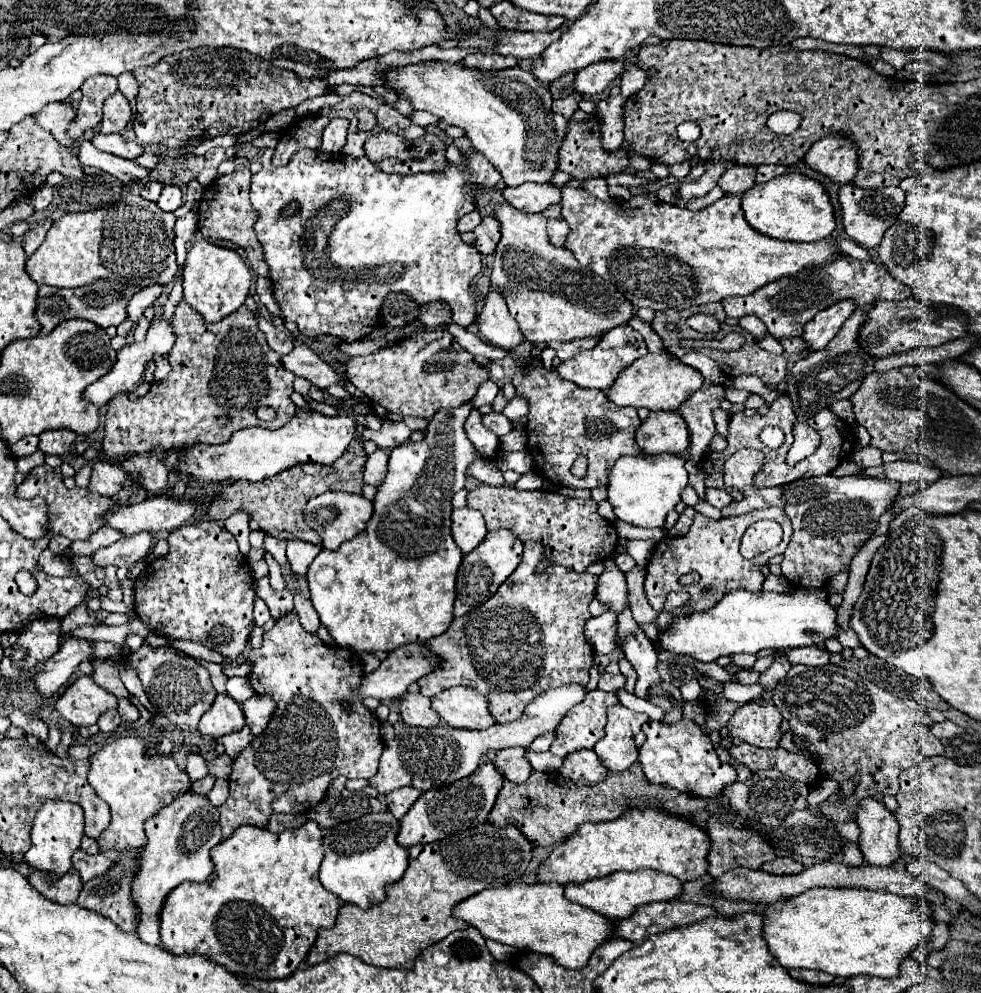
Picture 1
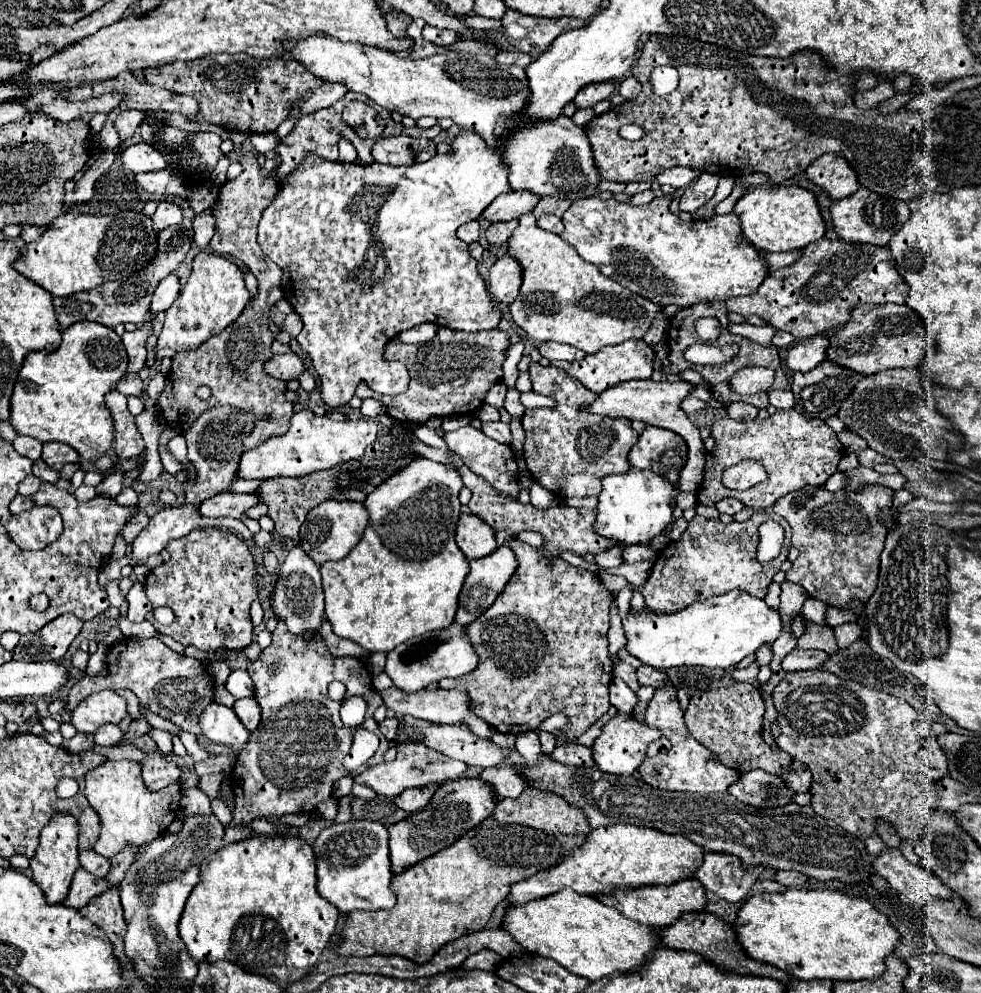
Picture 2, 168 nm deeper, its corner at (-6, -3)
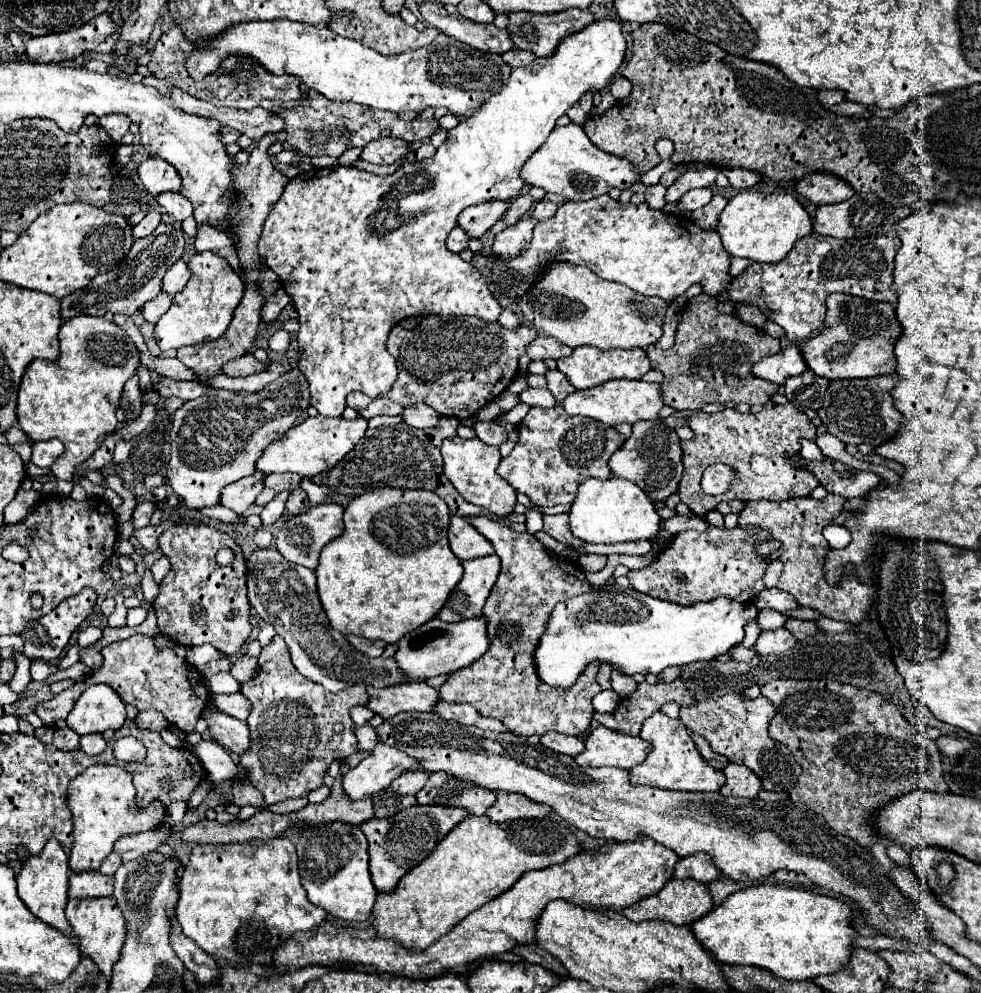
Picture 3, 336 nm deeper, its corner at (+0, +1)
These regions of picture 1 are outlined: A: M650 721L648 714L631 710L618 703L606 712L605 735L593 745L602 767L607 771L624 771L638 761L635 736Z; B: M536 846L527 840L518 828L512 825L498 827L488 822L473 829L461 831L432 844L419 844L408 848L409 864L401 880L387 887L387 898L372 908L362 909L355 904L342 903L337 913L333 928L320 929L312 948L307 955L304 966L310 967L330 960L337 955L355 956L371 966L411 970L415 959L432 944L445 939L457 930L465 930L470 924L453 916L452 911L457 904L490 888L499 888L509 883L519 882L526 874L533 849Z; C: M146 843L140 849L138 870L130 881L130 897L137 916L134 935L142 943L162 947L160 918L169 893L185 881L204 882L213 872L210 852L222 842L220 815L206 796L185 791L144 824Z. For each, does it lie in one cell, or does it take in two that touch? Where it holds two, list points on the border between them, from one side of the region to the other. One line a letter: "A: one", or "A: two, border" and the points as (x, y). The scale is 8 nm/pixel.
A: one
B: one
C: one

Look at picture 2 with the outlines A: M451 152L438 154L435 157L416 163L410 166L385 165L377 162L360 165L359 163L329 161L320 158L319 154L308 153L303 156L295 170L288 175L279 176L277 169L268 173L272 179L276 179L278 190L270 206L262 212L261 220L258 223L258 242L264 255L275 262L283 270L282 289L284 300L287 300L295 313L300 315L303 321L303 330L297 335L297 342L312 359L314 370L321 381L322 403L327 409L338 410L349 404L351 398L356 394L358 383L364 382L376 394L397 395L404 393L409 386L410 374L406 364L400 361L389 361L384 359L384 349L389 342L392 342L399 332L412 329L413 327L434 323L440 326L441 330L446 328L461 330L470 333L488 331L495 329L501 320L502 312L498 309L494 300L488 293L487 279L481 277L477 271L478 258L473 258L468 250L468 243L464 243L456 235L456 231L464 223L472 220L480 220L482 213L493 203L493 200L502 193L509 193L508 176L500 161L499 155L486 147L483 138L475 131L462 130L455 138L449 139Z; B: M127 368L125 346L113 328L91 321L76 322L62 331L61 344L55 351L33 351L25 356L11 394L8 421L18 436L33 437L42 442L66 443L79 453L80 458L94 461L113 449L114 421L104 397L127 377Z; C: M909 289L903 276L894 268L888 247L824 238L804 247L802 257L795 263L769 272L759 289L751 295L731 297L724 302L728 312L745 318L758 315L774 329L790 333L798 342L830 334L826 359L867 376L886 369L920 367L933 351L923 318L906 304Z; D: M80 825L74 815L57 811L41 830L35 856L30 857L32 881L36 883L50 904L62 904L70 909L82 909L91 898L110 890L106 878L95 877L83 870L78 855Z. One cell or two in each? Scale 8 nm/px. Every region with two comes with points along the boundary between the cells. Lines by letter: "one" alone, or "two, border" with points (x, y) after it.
A: one
B: one
C: two, border (905, 304), (895, 302), (859, 304), (850, 311), (850, 317), (847, 321), (830, 334)
D: two, border (80, 868), (72, 876), (68, 892), (62, 903)

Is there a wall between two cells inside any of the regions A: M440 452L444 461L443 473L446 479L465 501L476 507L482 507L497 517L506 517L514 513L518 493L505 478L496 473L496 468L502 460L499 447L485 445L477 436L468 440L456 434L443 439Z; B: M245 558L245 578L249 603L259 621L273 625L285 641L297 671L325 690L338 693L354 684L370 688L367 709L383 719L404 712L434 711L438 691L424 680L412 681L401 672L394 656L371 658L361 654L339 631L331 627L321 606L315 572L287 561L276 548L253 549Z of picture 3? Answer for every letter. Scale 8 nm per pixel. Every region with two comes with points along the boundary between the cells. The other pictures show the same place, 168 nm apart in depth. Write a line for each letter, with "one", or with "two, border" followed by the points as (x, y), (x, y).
A: one
B: two, border (410, 681), (384, 687), (369, 687)

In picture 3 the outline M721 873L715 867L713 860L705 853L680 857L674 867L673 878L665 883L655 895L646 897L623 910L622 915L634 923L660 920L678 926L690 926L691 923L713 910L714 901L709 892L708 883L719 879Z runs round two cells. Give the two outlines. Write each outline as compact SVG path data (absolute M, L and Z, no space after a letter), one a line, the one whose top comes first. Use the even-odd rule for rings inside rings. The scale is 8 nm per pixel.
M705 853L680 857L673 873L675 879L695 879L706 884L719 879L719 876L721 873L715 867L713 860Z
M671 878L655 895L634 903L628 909L623 910L622 915L634 923L660 920L678 926L690 926L691 923L709 913L713 908L714 901L708 884L700 883L695 879Z

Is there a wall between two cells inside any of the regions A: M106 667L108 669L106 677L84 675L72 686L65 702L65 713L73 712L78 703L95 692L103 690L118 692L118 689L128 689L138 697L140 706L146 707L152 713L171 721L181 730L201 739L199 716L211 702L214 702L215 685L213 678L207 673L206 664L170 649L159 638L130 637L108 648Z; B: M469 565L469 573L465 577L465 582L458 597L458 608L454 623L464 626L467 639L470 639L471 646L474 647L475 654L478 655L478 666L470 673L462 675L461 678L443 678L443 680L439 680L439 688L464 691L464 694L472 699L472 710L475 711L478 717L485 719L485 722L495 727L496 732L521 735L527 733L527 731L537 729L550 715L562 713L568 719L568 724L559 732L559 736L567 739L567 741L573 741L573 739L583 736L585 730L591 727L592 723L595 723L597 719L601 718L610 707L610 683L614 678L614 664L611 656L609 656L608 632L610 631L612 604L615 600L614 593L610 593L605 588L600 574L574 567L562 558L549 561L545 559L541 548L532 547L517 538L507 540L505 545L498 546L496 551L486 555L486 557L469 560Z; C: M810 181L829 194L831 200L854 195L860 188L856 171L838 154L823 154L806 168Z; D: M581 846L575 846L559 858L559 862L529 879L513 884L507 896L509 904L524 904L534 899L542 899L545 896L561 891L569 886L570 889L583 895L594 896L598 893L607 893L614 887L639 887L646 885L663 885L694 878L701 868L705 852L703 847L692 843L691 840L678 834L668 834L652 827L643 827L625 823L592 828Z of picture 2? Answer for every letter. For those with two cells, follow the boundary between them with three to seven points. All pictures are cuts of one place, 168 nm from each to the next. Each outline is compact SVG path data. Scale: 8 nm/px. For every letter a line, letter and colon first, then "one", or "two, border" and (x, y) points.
A: one
B: two, border (506, 543), (514, 552), (517, 561), (515, 570), (493, 602), (481, 614), (464, 626)
C: one
D: one

